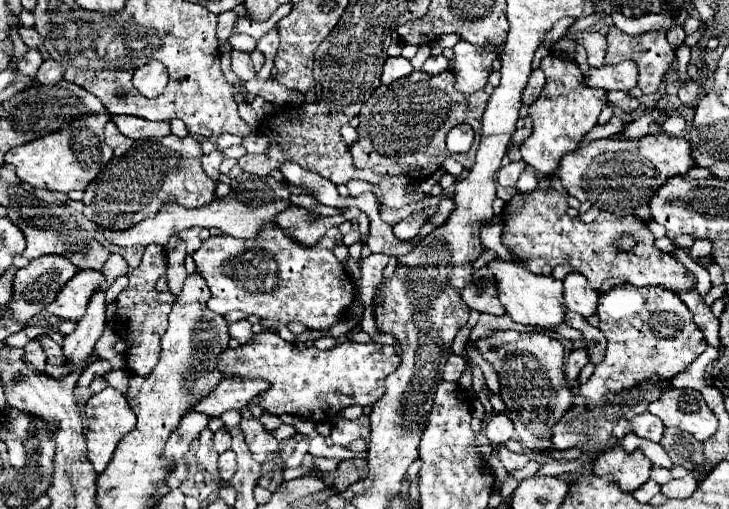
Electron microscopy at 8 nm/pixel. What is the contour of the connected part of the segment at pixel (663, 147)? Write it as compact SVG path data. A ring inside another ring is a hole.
M647 135L643 139L597 139L589 141L561 159L561 187L579 201L591 201L601 211L631 215L637 207L647 205L667 179L693 169L689 159L689 141L669 135Z

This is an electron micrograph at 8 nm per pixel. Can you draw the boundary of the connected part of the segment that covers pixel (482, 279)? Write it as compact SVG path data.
M487 267L473 271L471 281L461 291L461 297L469 309L475 309L479 313L491 313L491 315L505 313L505 309L497 299L497 287L493 285L493 275L489 275Z

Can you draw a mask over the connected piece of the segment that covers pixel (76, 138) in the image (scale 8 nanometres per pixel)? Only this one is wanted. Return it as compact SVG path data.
M105 113L83 115L71 129L55 131L25 145L13 147L11 151L5 153L5 163L13 165L17 177L35 189L61 193L69 193L71 189L83 189L97 177L101 167L105 167L113 157L113 149L105 143L103 135L103 127L107 121L109 115Z

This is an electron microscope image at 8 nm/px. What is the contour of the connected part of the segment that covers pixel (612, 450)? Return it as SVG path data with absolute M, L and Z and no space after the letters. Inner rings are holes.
M615 443L615 445L609 445L593 461L593 473L599 477L613 475L617 485L625 493L631 493L649 481L651 465L653 463L639 449L633 453L625 453L623 447Z

